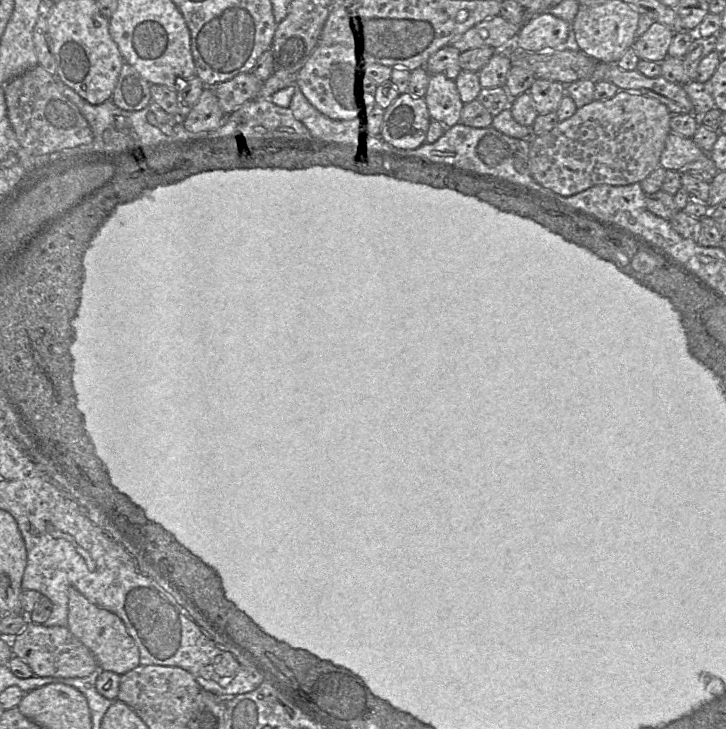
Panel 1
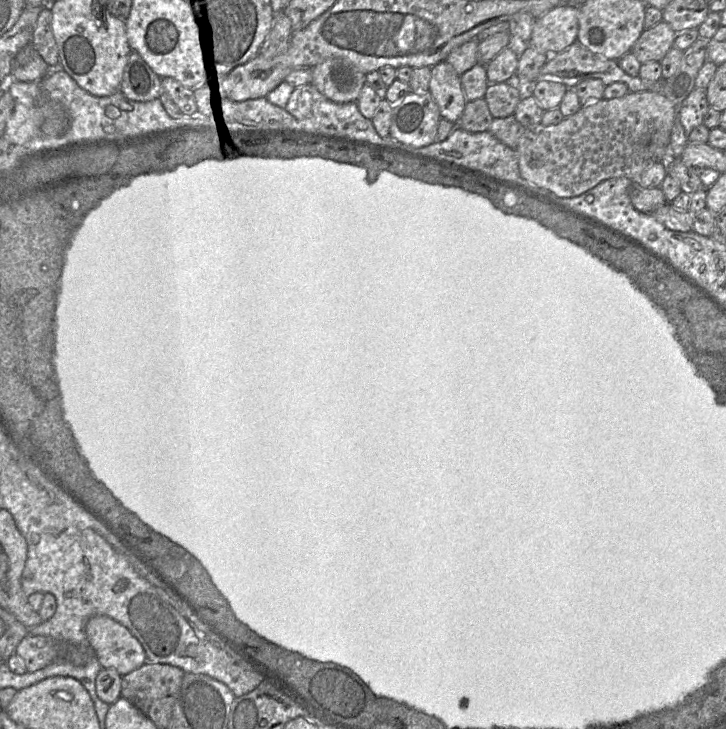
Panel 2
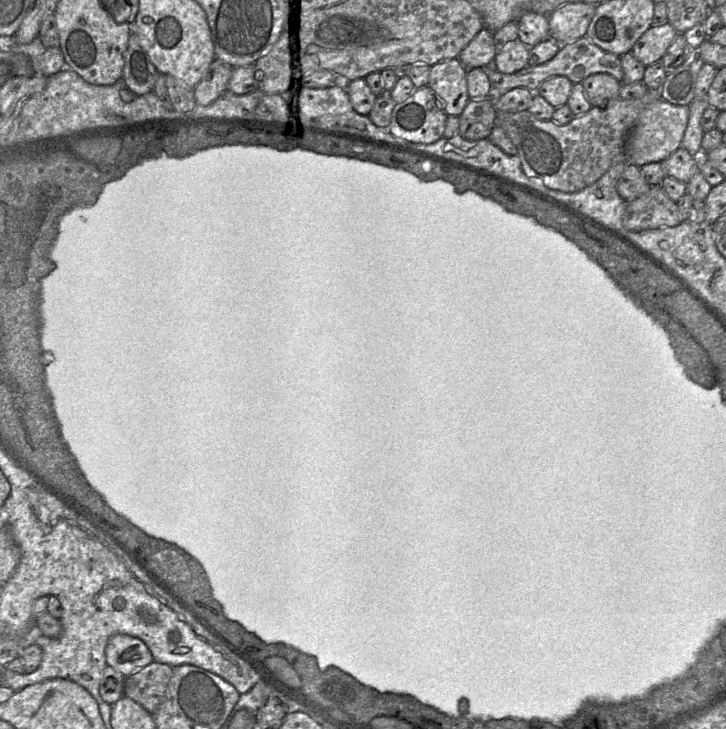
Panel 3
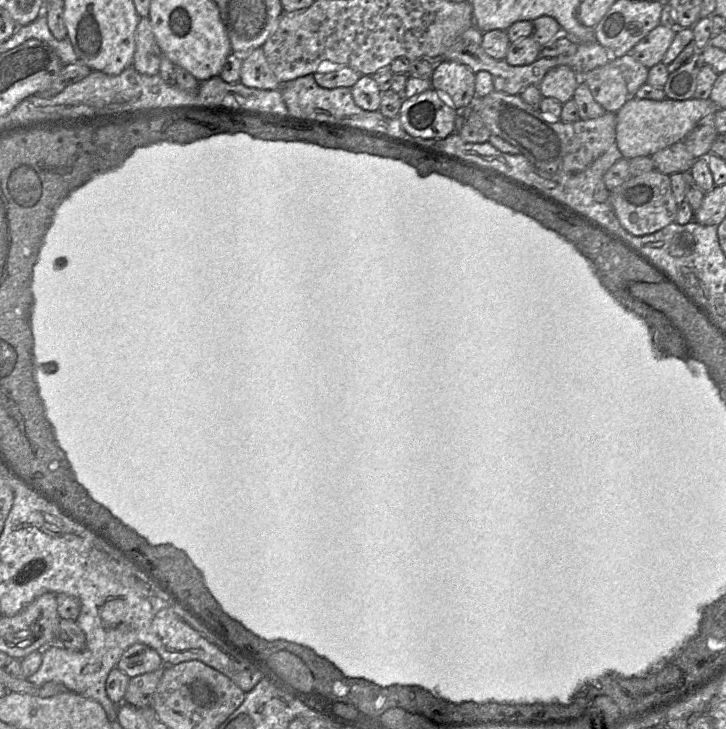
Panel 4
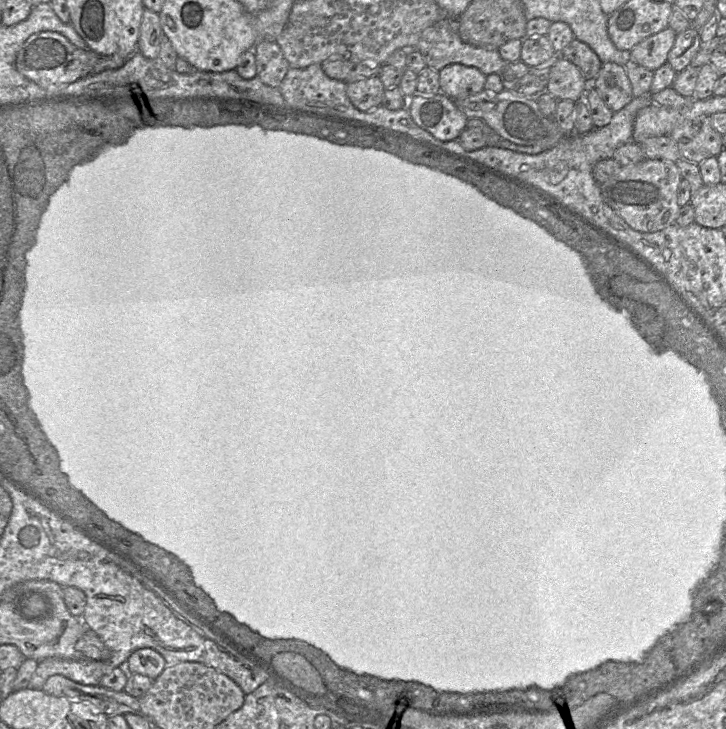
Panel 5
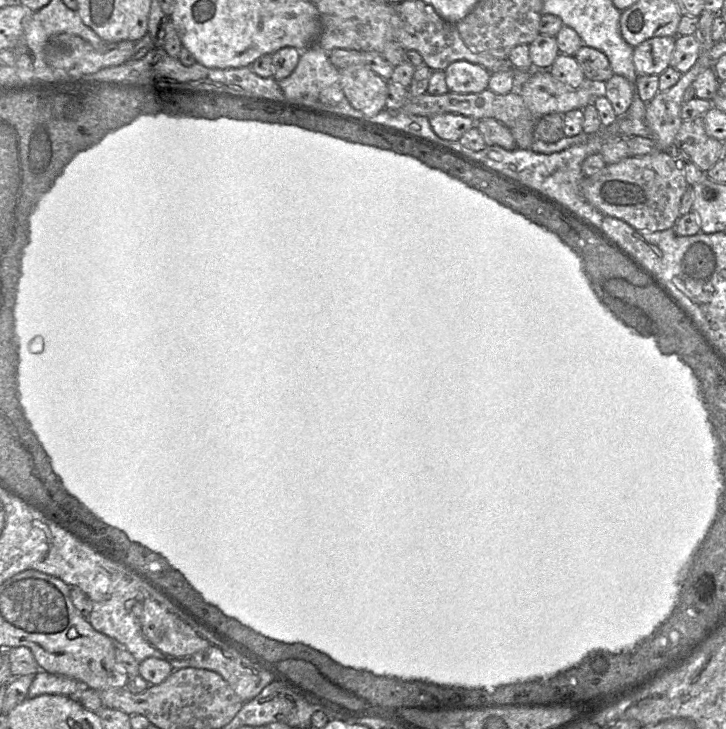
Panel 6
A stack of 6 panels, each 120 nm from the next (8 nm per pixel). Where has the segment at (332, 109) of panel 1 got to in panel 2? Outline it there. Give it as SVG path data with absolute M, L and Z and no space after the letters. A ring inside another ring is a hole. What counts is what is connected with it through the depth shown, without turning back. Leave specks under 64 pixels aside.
M339 58L327 59L311 68L311 84L336 103L356 102L366 74Z

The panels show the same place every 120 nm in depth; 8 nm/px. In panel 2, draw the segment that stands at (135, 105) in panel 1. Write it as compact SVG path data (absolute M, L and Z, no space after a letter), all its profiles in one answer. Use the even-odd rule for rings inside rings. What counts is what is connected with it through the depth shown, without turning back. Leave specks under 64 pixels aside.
M131 50L119 90L126 98L146 102L159 98L162 93L158 76L136 51Z

